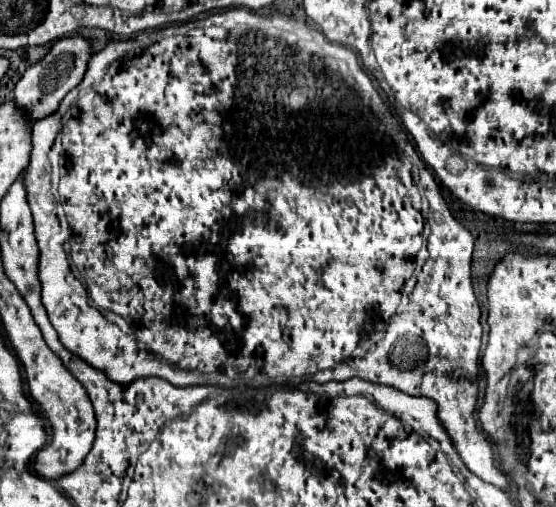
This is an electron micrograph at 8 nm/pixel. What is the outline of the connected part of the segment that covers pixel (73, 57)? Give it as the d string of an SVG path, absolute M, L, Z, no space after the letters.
M75 33L73 37L63 37L63 39L55 41L51 51L39 63L31 65L19 79L19 83L15 87L15 103L19 107L27 109L33 121L55 113L61 99L73 87L77 87L81 83L87 63L89 63L89 57L91 57L91 41L85 39L81 33Z

